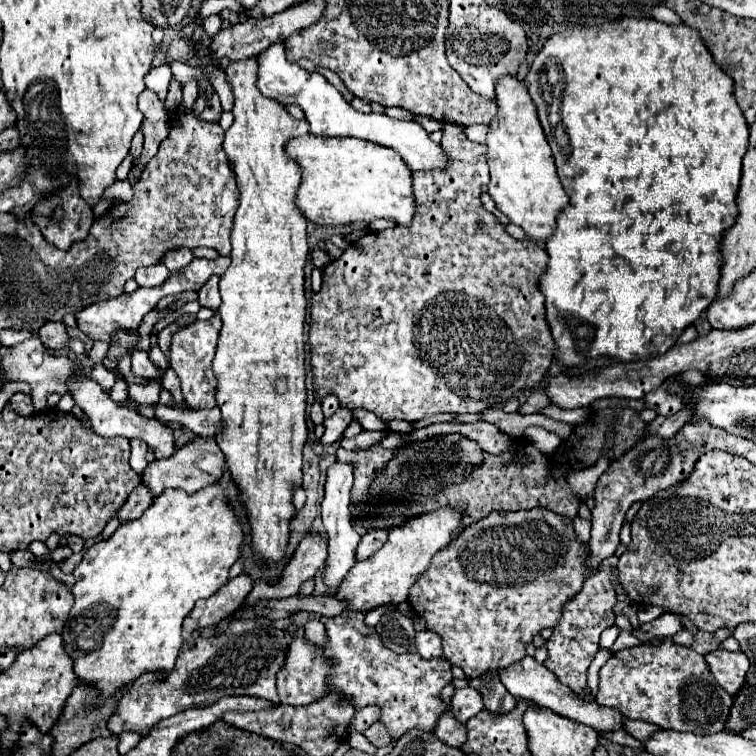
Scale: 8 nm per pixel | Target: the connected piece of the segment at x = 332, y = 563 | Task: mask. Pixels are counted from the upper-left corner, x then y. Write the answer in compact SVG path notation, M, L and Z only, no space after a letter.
M335 463L327 471L327 483L325 483L325 499L321 503L321 513L323 513L323 525L325 533L329 539L329 559L325 565L325 585L335 589L347 575L347 569L355 565L355 549L361 539L361 535L353 529L351 525L351 515L349 515L349 491L353 485L353 465L349 463Z

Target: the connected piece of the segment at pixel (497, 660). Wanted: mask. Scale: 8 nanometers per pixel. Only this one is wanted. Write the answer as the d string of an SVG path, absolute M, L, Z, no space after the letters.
M541 507L523 509L523 511L515 511L515 513L493 511L487 517L483 517L481 521L477 521L477 523L469 525L467 529L463 529L461 535L451 541L451 545L443 547L439 553L433 556L429 569L417 580L417 585L421 588L421 601L417 597L411 597L411 607L413 607L413 611L419 617L423 617L427 621L427 629L431 629L439 637L443 637L443 657L451 665L461 667L465 671L465 675L469 679L473 679L473 677L479 677L479 675L483 675L487 671L499 671L499 669L503 669L503 667L523 659L525 657L525 645L531 643L531 639L541 633L541 629L557 625L559 615L561 615L561 607L571 597L575 597L575 593L583 587L583 581L587 577L585 575L585 557L587 557L587 547L575 539L575 531L573 531L573 521L571 519L559 517L557 513L551 513L551 511L541 509Z

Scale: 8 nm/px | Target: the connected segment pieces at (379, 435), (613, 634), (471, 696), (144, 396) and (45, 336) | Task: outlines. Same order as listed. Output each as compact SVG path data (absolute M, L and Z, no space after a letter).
M361 431L353 439L341 439L341 447L353 451L353 449L369 449L371 445L379 443L385 437L383 431Z
M612 626L603 631L600 641L599 648L600 649L609 649L612 647L613 643L616 641L619 634L619 629L617 626Z
M471 687L455 689L451 703L453 703L453 715L459 723L467 723L473 715L477 715L483 709L481 695Z
M150 380L148 385L132 384L129 385L129 398L139 404L153 405L159 403L161 385Z
M45 323L41 329L39 329L39 337L43 341L43 345L47 349L53 349L53 351L59 351L63 347L67 347L67 329L63 323Z

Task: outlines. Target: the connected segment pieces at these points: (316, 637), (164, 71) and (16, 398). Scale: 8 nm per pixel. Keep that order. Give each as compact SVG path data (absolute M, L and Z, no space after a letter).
M319 619L305 623L305 639L313 641L315 645L325 645L325 627Z
M168 65L152 67L145 77L145 85L147 89L155 92L161 100L165 100L171 79L172 72Z
M15 393L11 397L11 407L19 413L19 415L25 415L29 417L31 415L31 397L23 395L23 393Z

